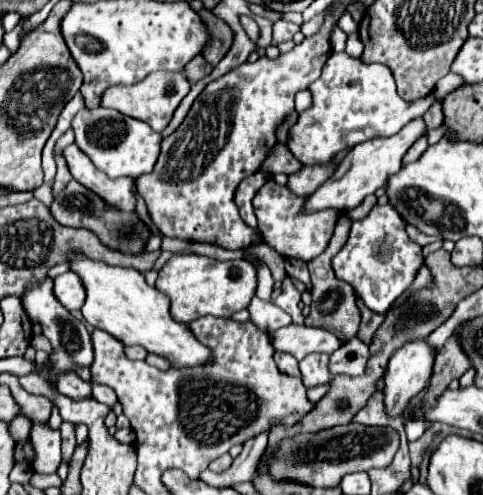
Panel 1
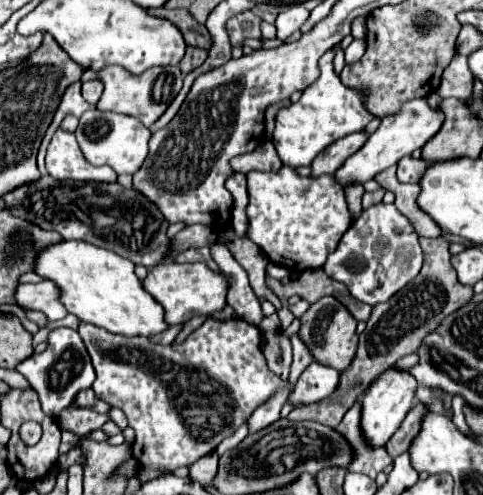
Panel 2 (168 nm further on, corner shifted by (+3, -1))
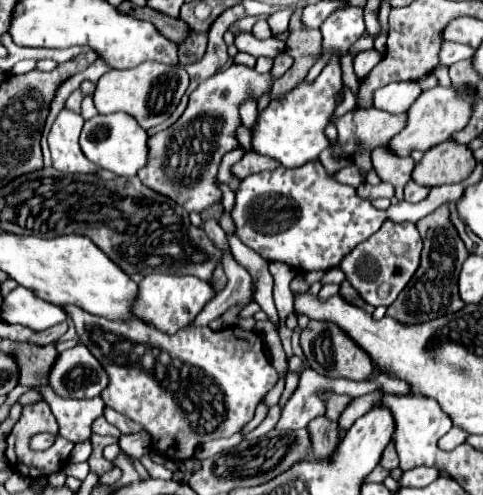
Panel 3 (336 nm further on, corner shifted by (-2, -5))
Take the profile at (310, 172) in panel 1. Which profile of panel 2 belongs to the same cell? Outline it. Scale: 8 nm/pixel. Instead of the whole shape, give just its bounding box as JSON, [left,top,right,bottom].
[310,131,366,177]

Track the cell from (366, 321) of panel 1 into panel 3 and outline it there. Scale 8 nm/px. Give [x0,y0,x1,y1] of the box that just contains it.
[339,281,375,313]

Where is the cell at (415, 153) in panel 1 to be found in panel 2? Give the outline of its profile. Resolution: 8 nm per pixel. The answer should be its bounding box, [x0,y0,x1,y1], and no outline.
[398,157,426,183]

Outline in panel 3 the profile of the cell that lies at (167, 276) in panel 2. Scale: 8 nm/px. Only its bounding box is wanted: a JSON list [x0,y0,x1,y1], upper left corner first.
[131,273,215,335]

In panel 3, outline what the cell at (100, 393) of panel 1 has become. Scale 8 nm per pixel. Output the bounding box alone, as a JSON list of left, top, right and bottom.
[119,431,151,459]

